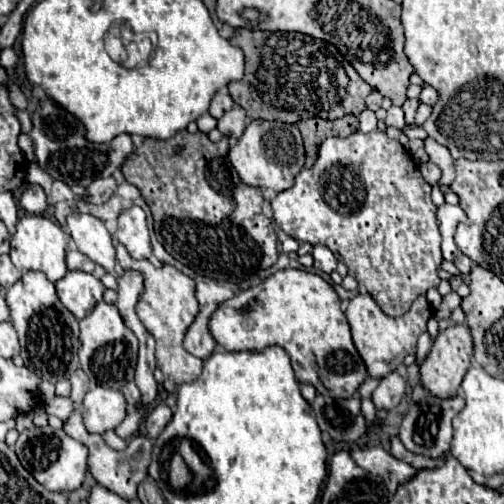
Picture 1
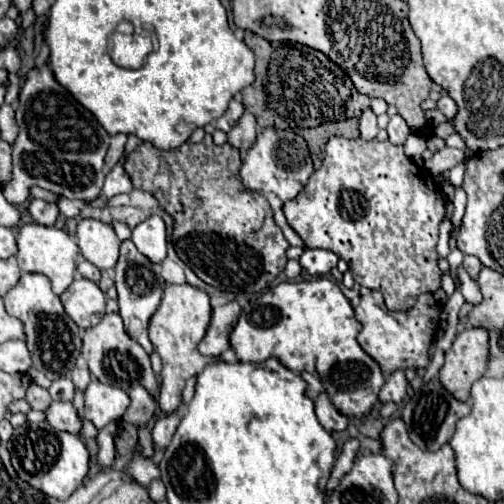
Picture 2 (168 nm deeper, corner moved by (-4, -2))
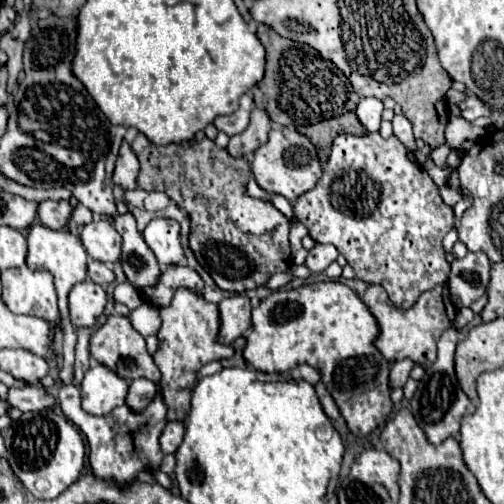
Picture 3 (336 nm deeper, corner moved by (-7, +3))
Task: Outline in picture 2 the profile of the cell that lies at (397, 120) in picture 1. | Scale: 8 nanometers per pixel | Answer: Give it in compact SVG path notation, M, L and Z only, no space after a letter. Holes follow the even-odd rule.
M395 114L395 116L391 116L391 120L389 120L387 132L389 132L389 140L391 140L393 144L403 144L405 138L411 134L411 128L407 126L407 122L405 122L399 114Z

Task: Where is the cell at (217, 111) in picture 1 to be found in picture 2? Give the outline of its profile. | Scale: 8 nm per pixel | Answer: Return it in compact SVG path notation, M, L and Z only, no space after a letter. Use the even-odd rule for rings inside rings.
M233 98L231 102L229 102L229 108L227 108L227 112L215 122L215 126L219 128L219 130L223 130L223 132L227 132L239 118L241 118L241 114L243 114L243 104L241 104L241 100L239 98Z

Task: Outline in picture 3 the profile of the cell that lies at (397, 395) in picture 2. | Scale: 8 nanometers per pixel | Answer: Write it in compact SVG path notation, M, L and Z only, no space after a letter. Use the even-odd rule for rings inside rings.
M402 359L402 361L396 361L390 369L390 387L396 389L396 387L404 387L404 383L408 381L410 377L410 371L414 367L414 361L410 359Z

